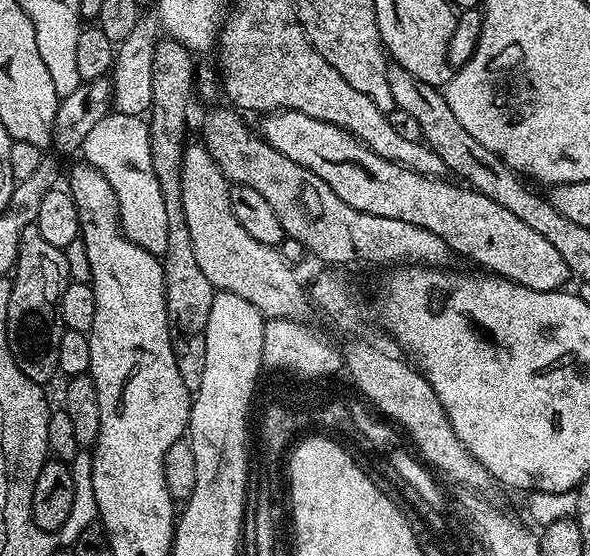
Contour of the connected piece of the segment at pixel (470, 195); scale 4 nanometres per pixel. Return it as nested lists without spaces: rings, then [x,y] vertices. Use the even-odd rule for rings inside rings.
[[[276,111],[267,114],[263,119],[266,120],[263,121],[262,127],[260,126],[260,134],[262,138],[268,141],[268,145],[272,145],[277,151],[284,153],[284,157],[289,157],[290,160],[296,161],[296,165],[304,165],[304,169],[316,173],[316,177],[320,177],[320,181],[327,183],[332,189],[332,193],[336,193],[336,197],[340,197],[340,201],[348,201],[348,205],[352,205],[352,209],[360,209],[364,213],[372,213],[376,217],[392,217],[396,221],[408,221],[408,225],[418,225],[420,229],[428,229],[428,233],[436,233],[436,237],[443,239],[455,256],[463,255],[466,259],[475,259],[482,266],[479,268],[501,275],[503,279],[510,279],[513,283],[519,283],[533,291],[561,291],[567,286],[566,282],[571,282],[572,276],[568,265],[564,261],[564,257],[560,257],[560,253],[556,250],[556,245],[551,245],[548,237],[542,236],[541,233],[536,233],[536,229],[531,229],[528,225],[524,225],[524,221],[520,221],[520,217],[514,216],[509,209],[504,209],[504,205],[496,205],[496,201],[492,201],[492,197],[484,197],[484,193],[473,191],[471,187],[459,185],[457,182],[454,182],[455,184],[445,183],[447,181],[445,178],[421,175],[396,161],[388,161],[388,157],[380,157],[380,153],[368,149],[368,145],[364,145],[354,135],[349,135],[342,127],[332,125],[328,121],[313,119],[299,111]]]

